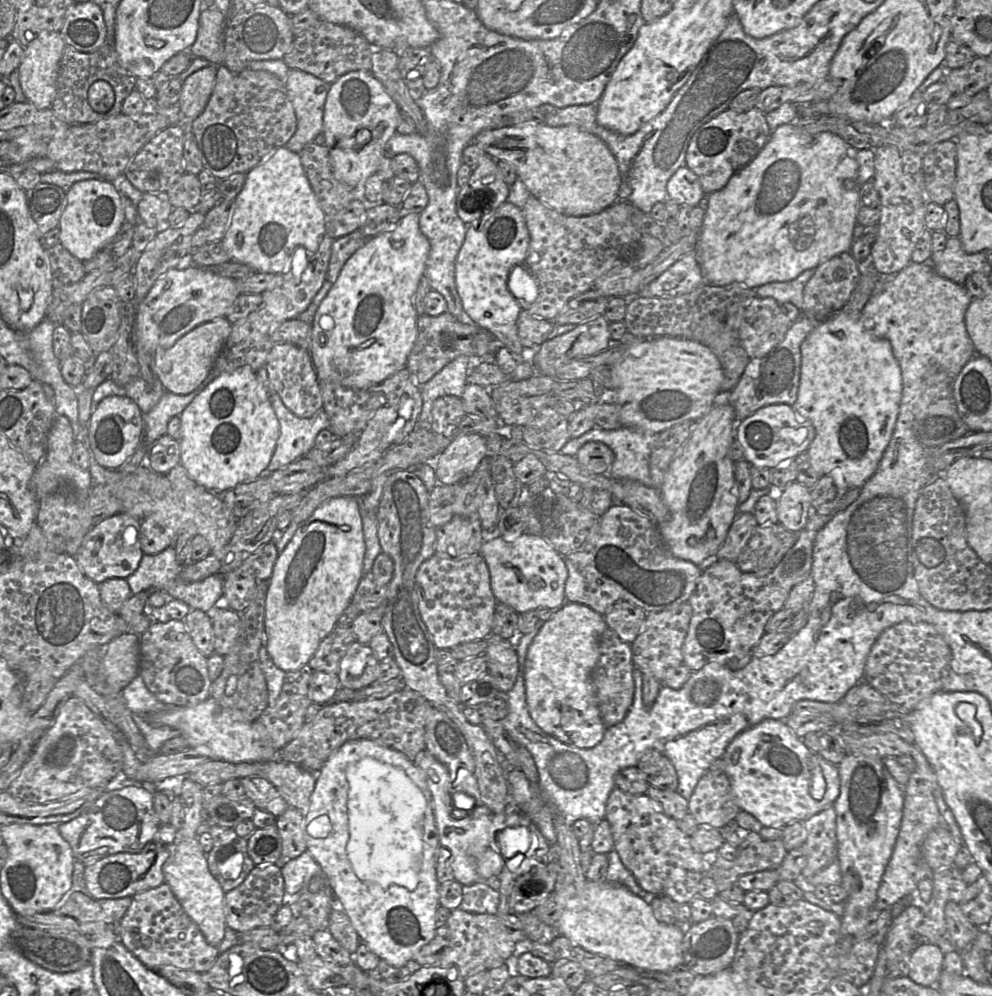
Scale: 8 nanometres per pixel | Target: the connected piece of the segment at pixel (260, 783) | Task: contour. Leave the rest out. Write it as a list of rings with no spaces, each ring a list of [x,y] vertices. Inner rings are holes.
[[[244,777],[240,780],[244,787],[245,796],[254,803],[256,808],[279,817],[289,807],[268,780],[261,777]]]

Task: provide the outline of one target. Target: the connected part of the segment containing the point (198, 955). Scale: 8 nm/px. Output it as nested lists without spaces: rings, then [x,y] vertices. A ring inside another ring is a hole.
[[[166,882],[132,897],[129,908],[116,926],[116,934],[128,951],[155,972],[162,966],[171,965],[182,970],[205,973],[220,955],[218,947],[206,941]]]

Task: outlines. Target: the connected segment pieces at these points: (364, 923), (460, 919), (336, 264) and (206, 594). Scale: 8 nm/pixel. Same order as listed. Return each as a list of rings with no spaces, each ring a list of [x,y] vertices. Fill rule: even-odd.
[[[357,739],[347,741],[340,746],[316,773],[315,787],[310,797],[309,809],[303,818],[303,832],[307,851],[310,852],[327,877],[341,909],[369,950],[375,953],[380,960],[384,960],[394,967],[406,966],[409,961],[413,960],[420,949],[434,938],[437,930],[436,912],[440,906],[440,884],[436,876],[436,852],[429,846],[426,846],[424,851],[422,841],[424,813],[427,803],[430,801],[431,795],[427,788],[425,776],[414,762],[401,752],[371,739]]]
[[[452,910],[446,920],[450,932],[450,942],[442,957],[434,966],[442,968],[457,968],[462,979],[480,971],[502,966],[505,960],[512,955],[515,944],[526,938],[523,925],[517,914],[509,913],[506,916],[496,914],[477,914],[463,910]]]
[[[356,230],[344,237],[335,239],[332,244],[327,281],[334,283],[347,260],[363,247],[369,239],[361,230]]]
[[[169,546],[160,553],[150,555],[143,554],[138,568],[126,578],[132,595],[142,591],[162,591],[168,594],[170,599],[160,607],[152,607],[145,604],[145,614],[148,614],[153,622],[167,622],[170,620],[184,620],[191,609],[208,611],[215,603],[222,602],[222,593],[225,574],[213,574],[195,582],[185,582],[180,578],[182,564],[177,561],[173,546]]]

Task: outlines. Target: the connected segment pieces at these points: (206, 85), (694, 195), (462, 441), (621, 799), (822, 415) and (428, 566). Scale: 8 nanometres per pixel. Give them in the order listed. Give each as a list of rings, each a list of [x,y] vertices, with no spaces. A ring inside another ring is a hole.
[[[211,64],[186,78],[178,102],[183,121],[192,121],[205,109],[213,92],[218,66]]]
[[[681,166],[672,175],[666,188],[669,198],[680,206],[698,206],[707,197],[699,177],[687,166]]]
[[[467,433],[457,436],[435,459],[438,483],[455,484],[465,480],[486,455],[484,435]]]
[[[613,788],[605,808],[605,819],[609,822],[616,851],[624,866],[632,873],[639,886],[655,896],[665,896],[677,905],[689,904],[696,896],[698,884],[706,874],[708,856],[696,852],[690,838],[677,827],[677,821],[666,816],[661,805],[647,794],[631,795]]]
[[[840,310],[823,322],[816,325],[801,345],[801,371],[797,400],[793,405],[798,417],[809,421],[815,428],[815,438],[807,449],[809,461],[815,472],[821,477],[833,469],[839,469],[844,475],[849,488],[861,488],[864,483],[876,472],[880,460],[893,436],[899,415],[900,402],[903,391],[903,380],[900,365],[895,358],[891,343],[885,338],[877,336],[873,330],[866,328],[862,321],[862,314],[848,314]]]
[[[480,553],[460,558],[441,557],[433,554],[421,563],[416,572],[415,592],[420,616],[436,649],[450,650],[458,644],[484,639],[491,634],[497,601],[491,590],[488,566]]]

